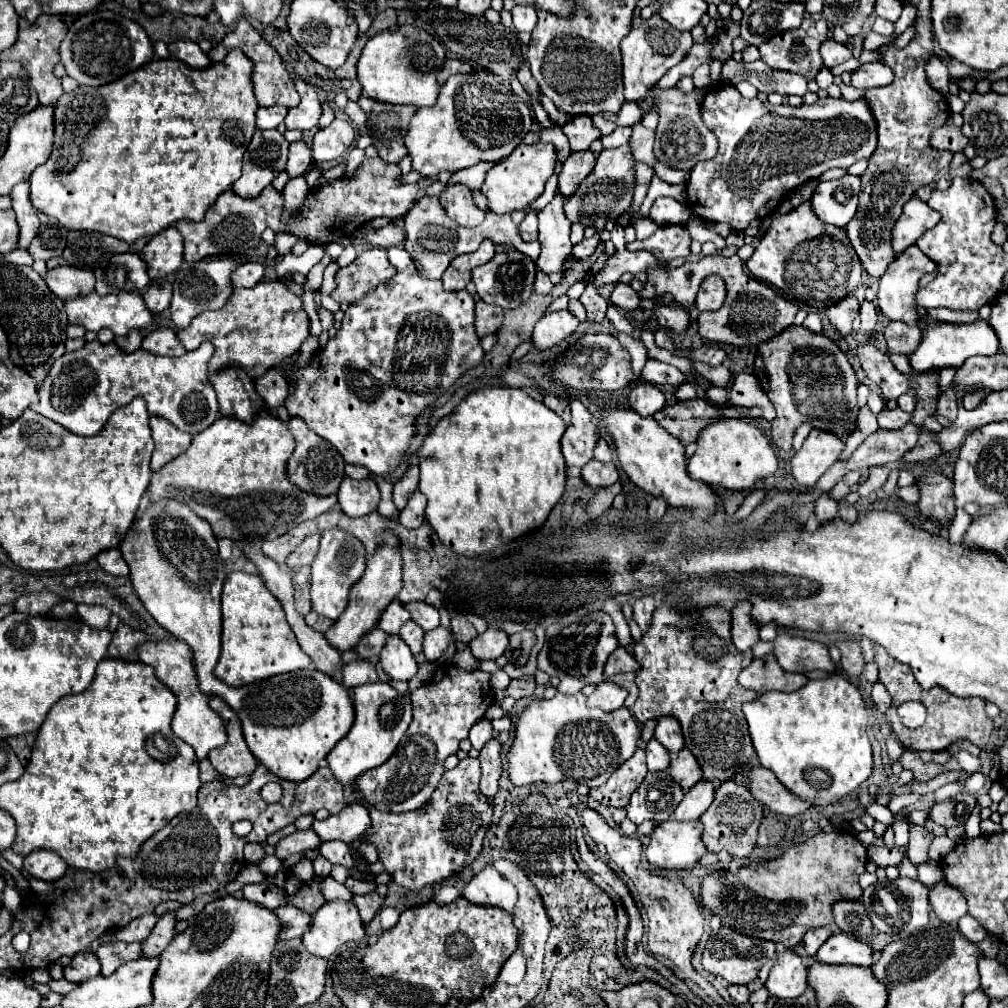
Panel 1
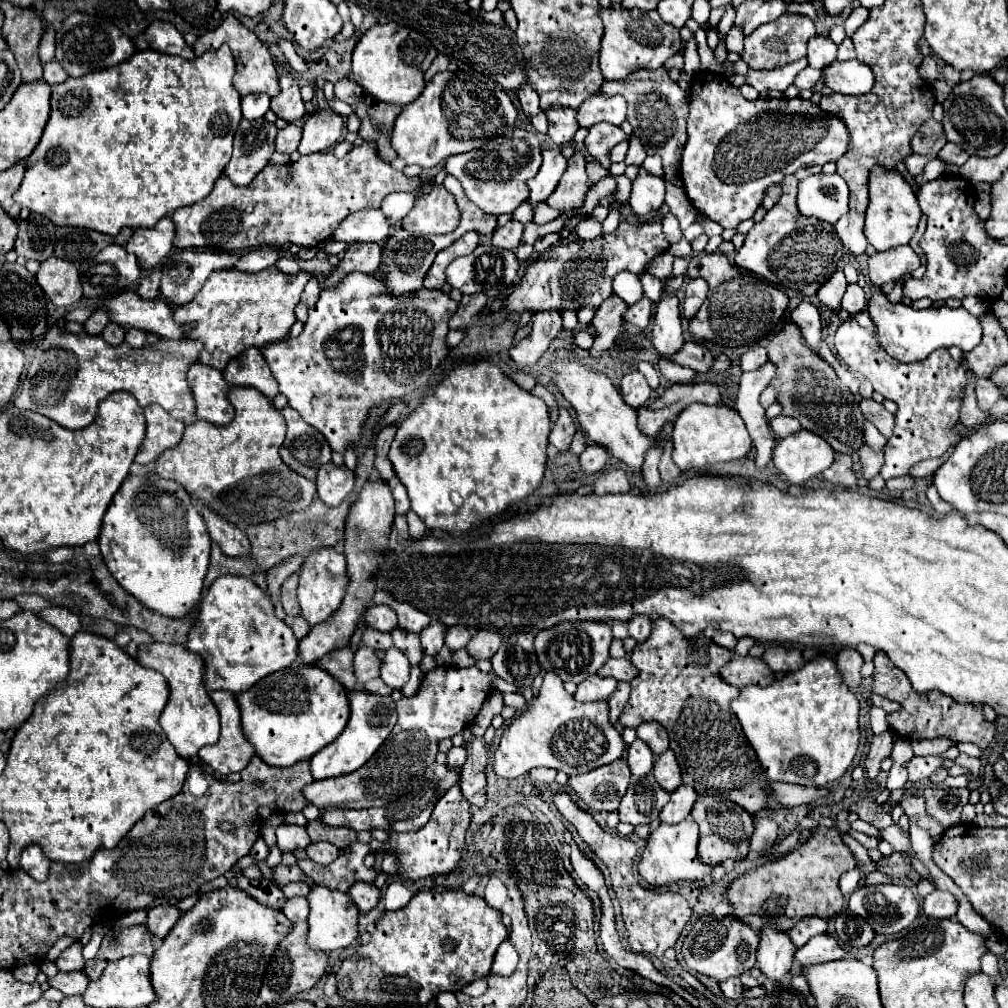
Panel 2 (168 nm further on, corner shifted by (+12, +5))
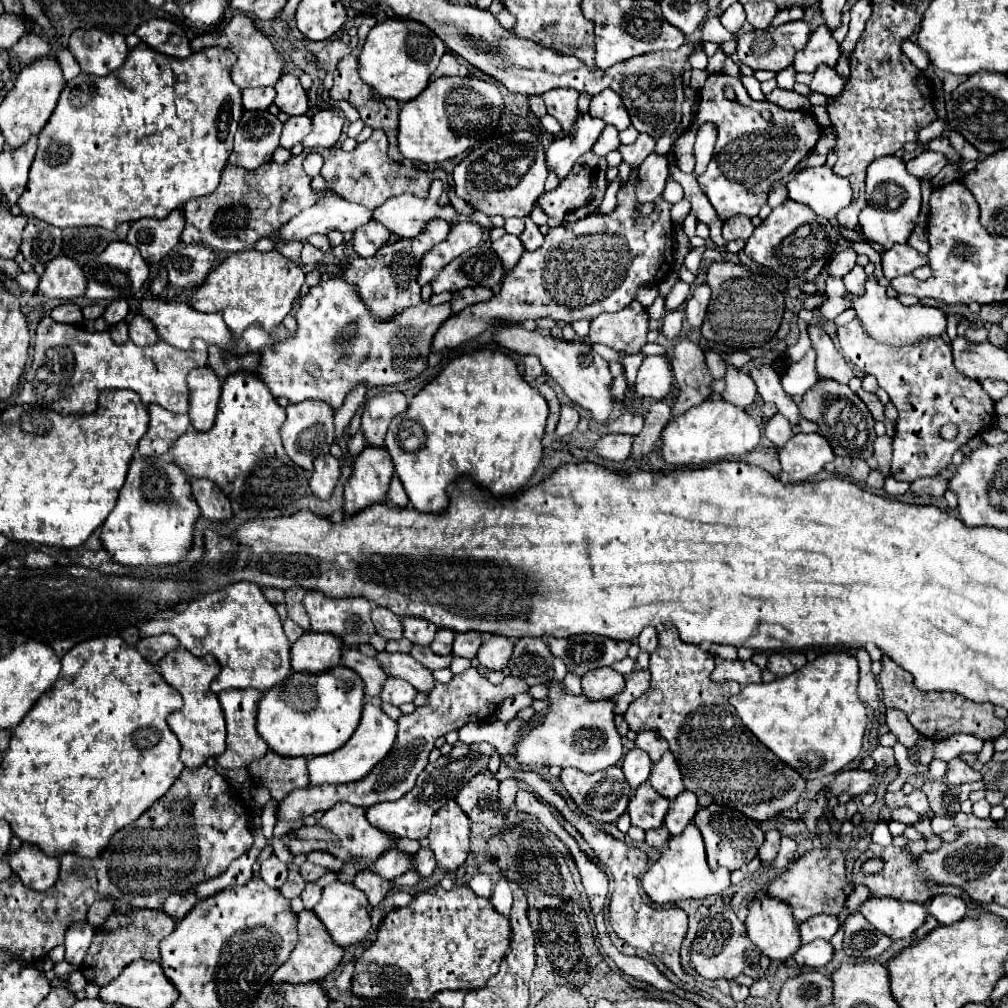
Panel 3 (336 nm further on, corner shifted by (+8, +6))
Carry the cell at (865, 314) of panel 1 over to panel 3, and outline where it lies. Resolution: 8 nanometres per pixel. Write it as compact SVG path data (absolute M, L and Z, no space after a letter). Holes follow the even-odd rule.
M855 266L855 268L853 268L853 270L843 278L847 290L849 290L853 296L863 296L865 280L867 280L867 276L865 276L865 272L863 272L861 266Z

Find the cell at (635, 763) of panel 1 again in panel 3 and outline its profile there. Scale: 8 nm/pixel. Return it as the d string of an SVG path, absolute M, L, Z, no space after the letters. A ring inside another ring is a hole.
M611 766L611 768L607 768L603 772L595 772L595 774L585 774L575 768L563 768L559 780L567 788L569 796L577 802L579 810L587 816L593 816L603 822L611 822L627 810L627 804L631 798L631 788L629 788L629 784L623 776L623 770L619 766Z

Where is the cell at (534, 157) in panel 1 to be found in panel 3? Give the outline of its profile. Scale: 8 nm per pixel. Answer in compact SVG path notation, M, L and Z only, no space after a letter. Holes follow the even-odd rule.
M517 130L511 134L497 134L487 140L487 146L477 154L473 150L455 166L453 184L459 198L463 198L473 208L485 212L487 216L503 216L503 218L523 218L531 212L537 198L543 194L543 186L547 180L545 166L545 150L539 138L529 130Z

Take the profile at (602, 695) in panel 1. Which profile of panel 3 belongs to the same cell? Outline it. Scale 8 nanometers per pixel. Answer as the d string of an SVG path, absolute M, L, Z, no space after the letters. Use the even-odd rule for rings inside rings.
M595 668L583 676L583 696L589 700L607 700L623 690L623 676L613 668Z

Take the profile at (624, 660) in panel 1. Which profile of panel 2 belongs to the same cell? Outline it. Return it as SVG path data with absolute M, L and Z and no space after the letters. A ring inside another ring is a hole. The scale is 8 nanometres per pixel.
M609 659L601 669L599 675L601 677L613 677L617 681L625 681L631 683L631 679L635 679L639 671L635 669L635 665L629 659Z

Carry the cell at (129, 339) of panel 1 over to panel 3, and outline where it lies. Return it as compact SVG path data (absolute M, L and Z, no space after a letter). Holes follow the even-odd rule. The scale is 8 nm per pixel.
M123 320L123 322L115 324L115 326L111 326L109 334L111 334L111 338L113 338L115 344L125 344L129 340L129 336L127 336L127 322Z

